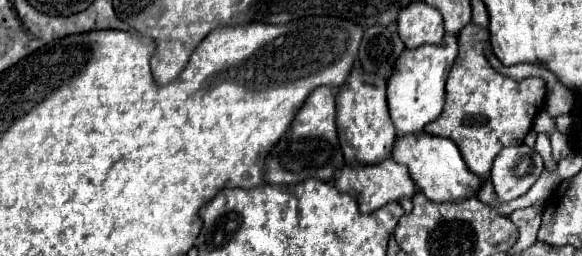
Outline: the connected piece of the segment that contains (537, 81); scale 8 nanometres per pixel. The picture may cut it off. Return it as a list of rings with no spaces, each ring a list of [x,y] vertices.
[[[468,24],[460,30],[460,34],[458,34],[460,50],[458,50],[456,62],[450,70],[450,76],[446,80],[446,106],[444,106],[442,114],[424,128],[426,134],[430,134],[430,136],[442,136],[442,138],[454,140],[462,152],[466,166],[478,176],[490,174],[492,162],[502,148],[520,146],[524,142],[524,136],[530,132],[532,122],[534,122],[536,114],[540,112],[538,106],[544,106],[544,100],[546,100],[546,82],[542,78],[526,78],[526,80],[516,82],[516,80],[510,80],[510,78],[498,74],[484,56],[486,42],[488,42],[488,30],[482,26]]]

